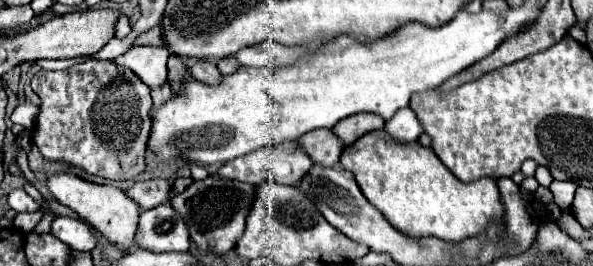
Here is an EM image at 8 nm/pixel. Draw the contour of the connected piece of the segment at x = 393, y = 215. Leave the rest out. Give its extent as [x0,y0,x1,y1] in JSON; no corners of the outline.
[341,130,503,242]

